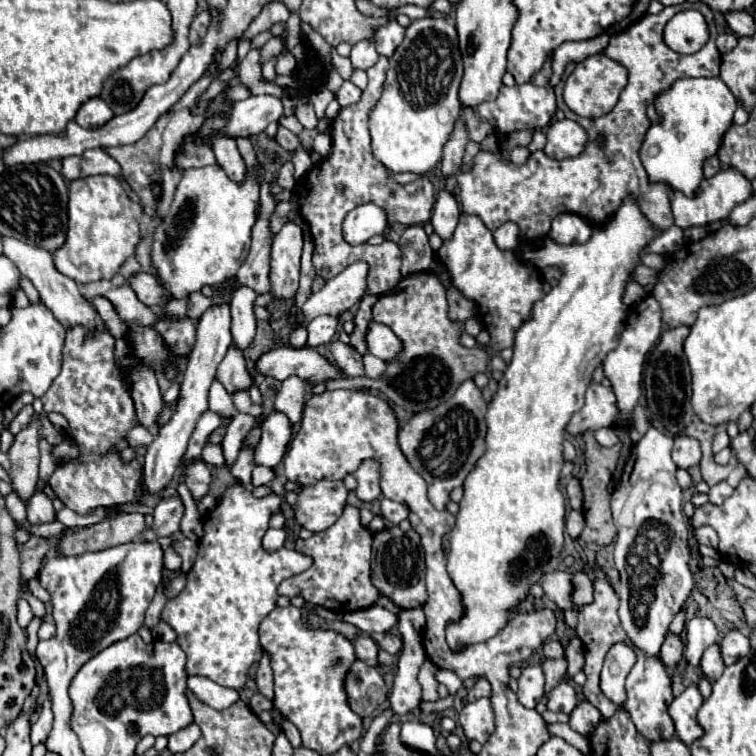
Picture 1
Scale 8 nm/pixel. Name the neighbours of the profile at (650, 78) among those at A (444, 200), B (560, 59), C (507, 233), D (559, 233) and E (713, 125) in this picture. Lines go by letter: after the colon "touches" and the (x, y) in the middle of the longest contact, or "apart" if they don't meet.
A: touches (459, 204)
B: touches (563, 72)
C: touches (514, 223)
D: touches (570, 213)
E: touches (644, 166)

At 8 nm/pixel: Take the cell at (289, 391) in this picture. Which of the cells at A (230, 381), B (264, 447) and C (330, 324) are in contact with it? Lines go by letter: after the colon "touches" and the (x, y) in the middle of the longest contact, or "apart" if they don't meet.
A: apart
B: touches (286, 417)
C: apart

